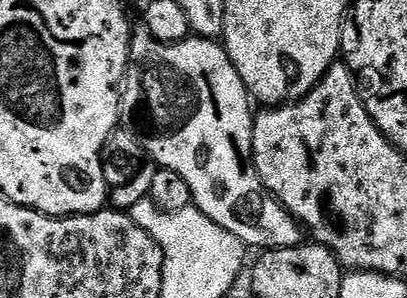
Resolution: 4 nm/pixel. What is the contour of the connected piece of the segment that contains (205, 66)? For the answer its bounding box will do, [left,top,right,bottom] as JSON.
[121,28,303,252]

